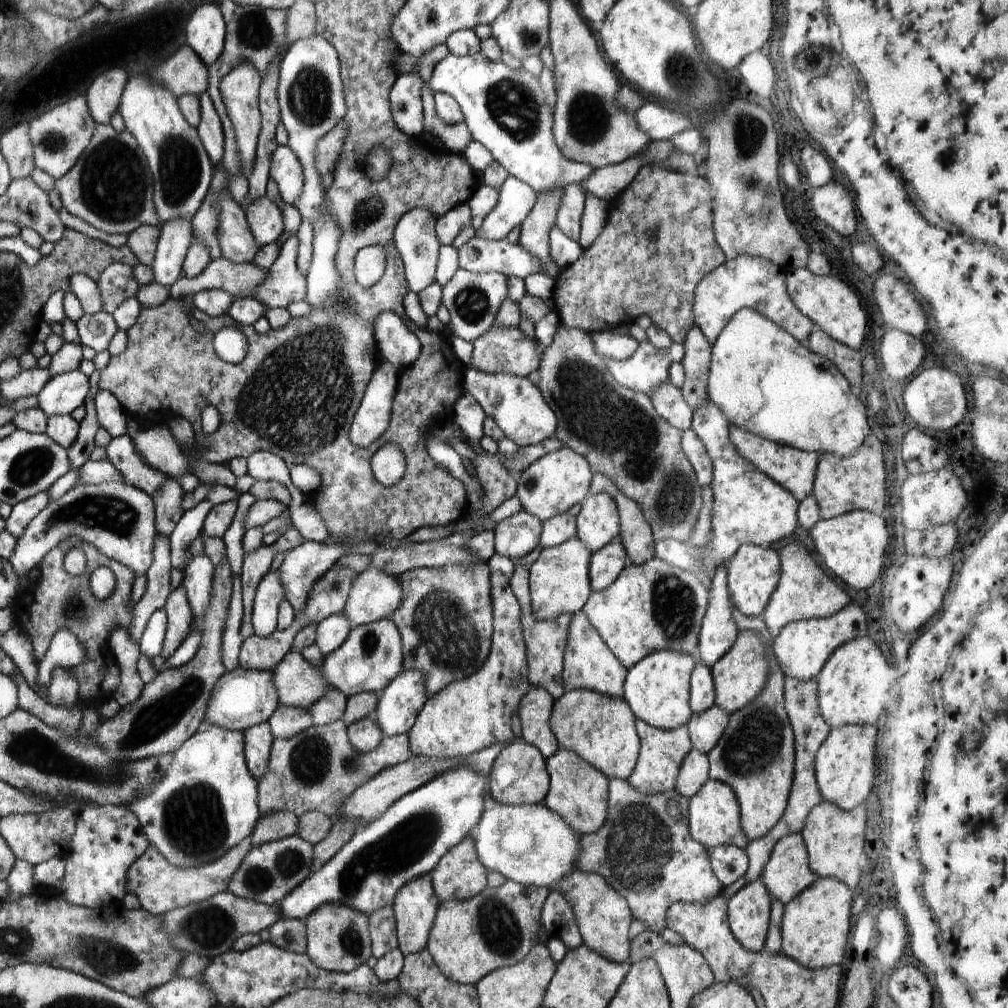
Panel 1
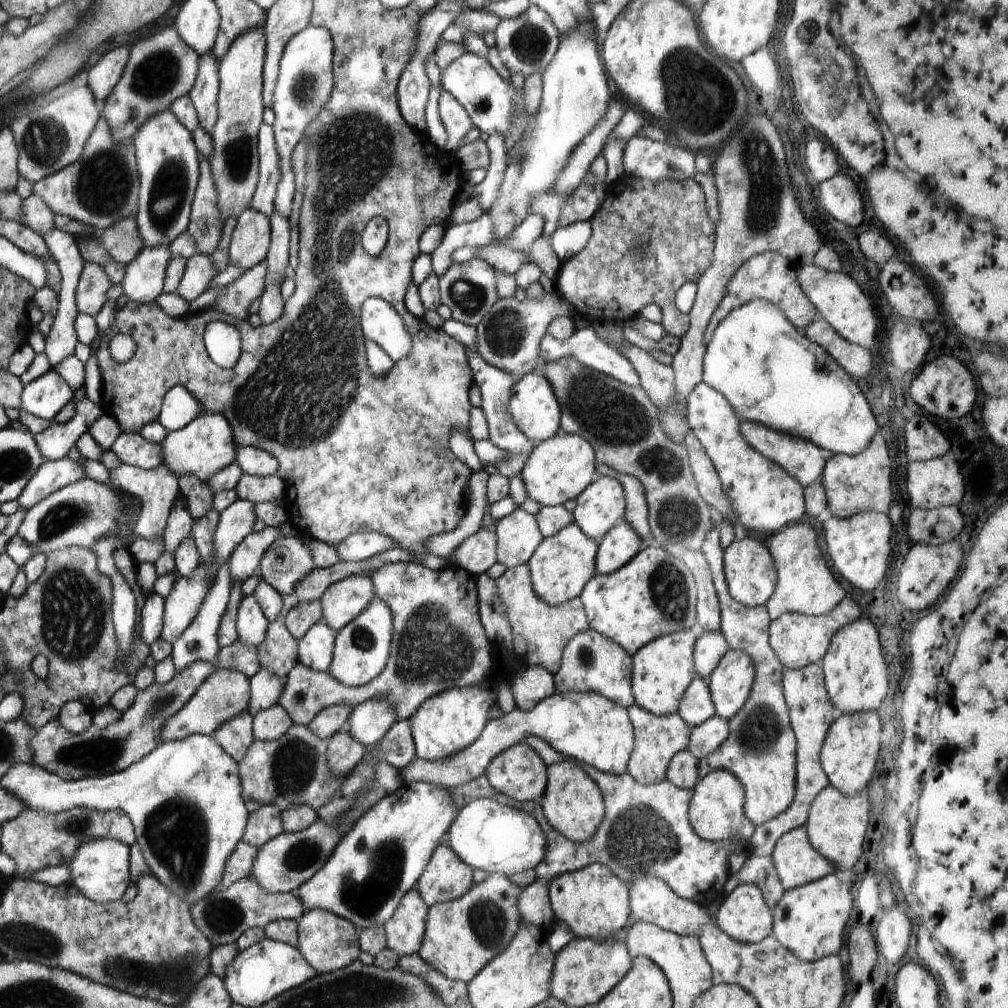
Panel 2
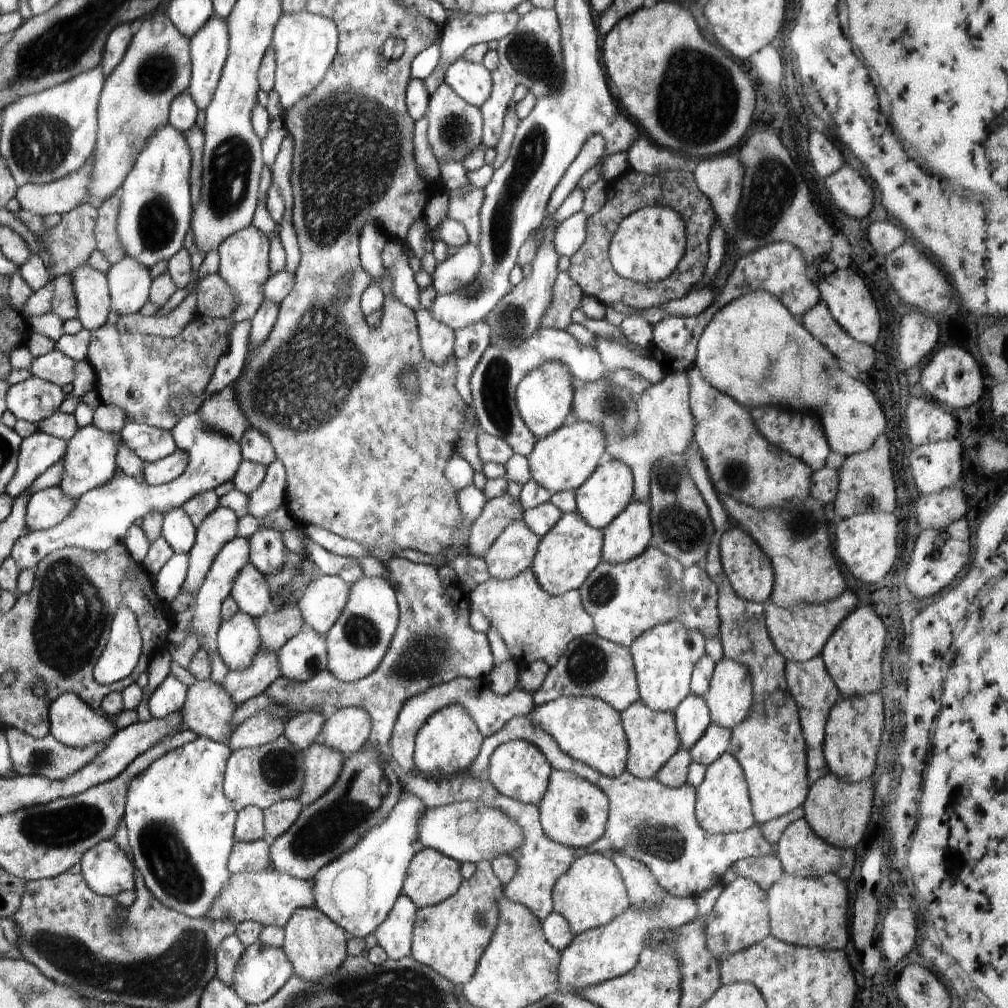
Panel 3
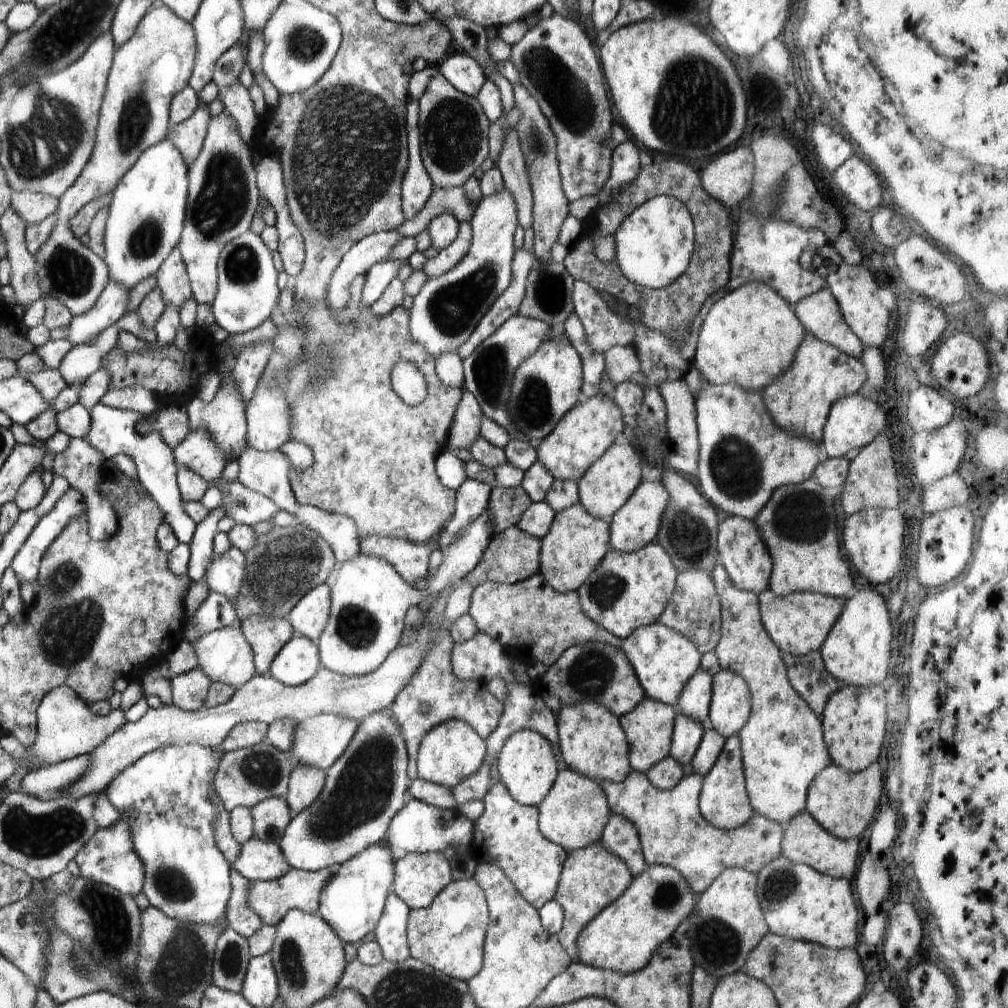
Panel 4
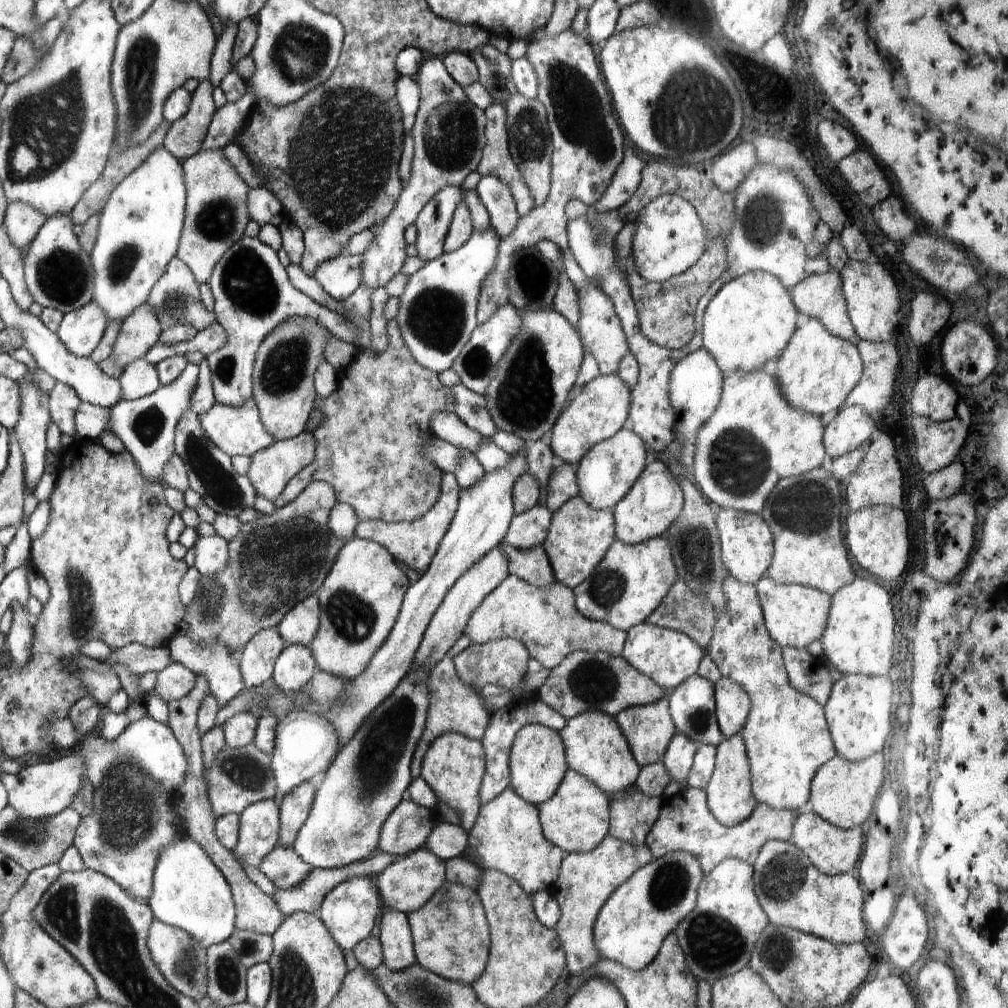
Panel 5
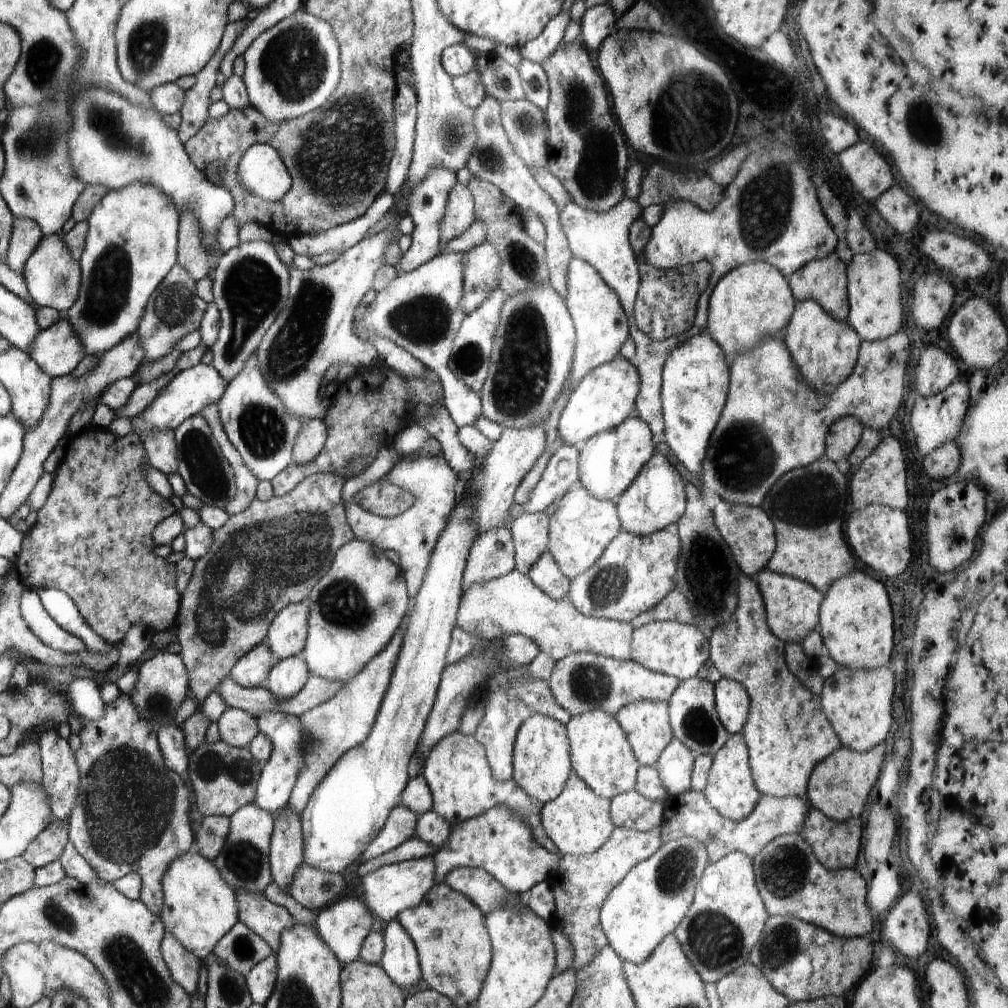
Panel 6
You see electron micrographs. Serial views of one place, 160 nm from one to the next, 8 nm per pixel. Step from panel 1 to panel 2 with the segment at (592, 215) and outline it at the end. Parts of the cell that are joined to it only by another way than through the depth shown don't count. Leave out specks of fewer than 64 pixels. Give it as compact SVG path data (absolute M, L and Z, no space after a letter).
M588 221L574 223L573 225L558 227L549 238L551 249L559 260L566 261L584 248L591 237L591 223Z

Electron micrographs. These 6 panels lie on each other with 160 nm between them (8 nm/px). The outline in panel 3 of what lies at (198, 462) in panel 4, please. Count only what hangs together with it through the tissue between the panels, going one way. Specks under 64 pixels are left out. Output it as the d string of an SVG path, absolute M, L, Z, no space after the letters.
M176 449L170 456L153 463L144 463L143 479L146 485L161 485L169 483L184 472L187 467L189 455Z

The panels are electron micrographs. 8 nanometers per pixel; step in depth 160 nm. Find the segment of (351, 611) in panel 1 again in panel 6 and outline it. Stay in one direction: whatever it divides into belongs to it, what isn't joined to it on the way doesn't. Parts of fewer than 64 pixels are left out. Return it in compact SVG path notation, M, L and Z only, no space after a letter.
M308 601L283 608L270 623L265 644L274 656L283 659L302 654L308 634Z

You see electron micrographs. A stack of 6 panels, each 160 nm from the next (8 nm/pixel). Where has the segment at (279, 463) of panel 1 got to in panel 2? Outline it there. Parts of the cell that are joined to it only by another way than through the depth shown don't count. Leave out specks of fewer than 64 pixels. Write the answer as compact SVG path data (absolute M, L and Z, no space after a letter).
M240 447L235 452L236 462L243 473L261 477L276 475L279 464L273 454L254 447Z

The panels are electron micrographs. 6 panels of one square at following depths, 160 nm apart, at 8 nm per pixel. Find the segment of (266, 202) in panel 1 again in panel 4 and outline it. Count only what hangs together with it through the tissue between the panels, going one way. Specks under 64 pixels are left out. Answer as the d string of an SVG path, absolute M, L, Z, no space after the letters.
M245 232L228 241L217 262L217 295L212 303L215 324L230 335L245 333L274 318L279 302L278 271L272 262L269 246L260 235Z

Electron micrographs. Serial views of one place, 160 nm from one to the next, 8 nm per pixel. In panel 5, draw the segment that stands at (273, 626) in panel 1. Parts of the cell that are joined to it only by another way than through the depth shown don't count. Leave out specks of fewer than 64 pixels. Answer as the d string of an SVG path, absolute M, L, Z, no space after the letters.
M188 634L174 636L168 644L168 650L174 663L187 664L196 675L202 675L209 680L209 694L214 696L221 707L232 700L240 692L241 687L244 687L243 682L239 682L243 678L240 657L233 654L220 639L203 643L191 639Z

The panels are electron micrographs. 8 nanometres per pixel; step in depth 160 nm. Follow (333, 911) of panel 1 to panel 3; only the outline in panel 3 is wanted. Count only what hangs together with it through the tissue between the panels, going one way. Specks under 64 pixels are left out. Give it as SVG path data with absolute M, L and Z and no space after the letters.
M316 907L294 910L284 930L285 941L282 948L293 964L295 974L303 980L319 982L319 978L338 970L348 956L346 953L347 932Z

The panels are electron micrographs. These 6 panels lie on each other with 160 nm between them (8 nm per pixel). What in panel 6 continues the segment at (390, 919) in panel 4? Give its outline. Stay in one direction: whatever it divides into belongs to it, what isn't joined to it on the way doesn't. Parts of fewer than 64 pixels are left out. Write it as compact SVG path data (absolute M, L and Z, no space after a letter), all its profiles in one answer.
M398 919L384 924L382 933L385 949L379 965L396 986L409 990L422 979L415 944Z

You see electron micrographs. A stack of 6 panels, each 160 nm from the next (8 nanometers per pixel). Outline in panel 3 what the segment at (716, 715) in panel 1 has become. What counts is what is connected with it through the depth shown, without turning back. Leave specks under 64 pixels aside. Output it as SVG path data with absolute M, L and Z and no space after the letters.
M711 723L704 734L689 748L691 759L708 766L729 750L731 730Z

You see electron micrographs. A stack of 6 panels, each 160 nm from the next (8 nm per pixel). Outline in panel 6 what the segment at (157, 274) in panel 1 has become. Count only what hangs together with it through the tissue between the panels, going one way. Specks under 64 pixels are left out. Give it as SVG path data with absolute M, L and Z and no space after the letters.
M64 314L56 325L40 331L28 354L51 378L70 375L86 355L79 334Z

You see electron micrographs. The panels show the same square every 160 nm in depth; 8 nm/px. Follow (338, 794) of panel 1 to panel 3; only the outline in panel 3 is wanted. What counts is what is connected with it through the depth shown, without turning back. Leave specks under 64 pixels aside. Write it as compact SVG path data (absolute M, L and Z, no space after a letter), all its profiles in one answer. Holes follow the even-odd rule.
M484 679L454 680L430 687L421 695L409 698L399 710L396 724L391 732L390 746L393 764L397 770L406 774L416 770L413 754L415 738L426 719L441 708L460 703L473 718L483 737L492 736L514 717L526 717L534 707L533 696L526 691L514 687L507 695L497 695ZM286 735L256 748L232 750L224 773L225 795L237 811L248 805L267 809L286 799L298 799L305 778L304 753Z

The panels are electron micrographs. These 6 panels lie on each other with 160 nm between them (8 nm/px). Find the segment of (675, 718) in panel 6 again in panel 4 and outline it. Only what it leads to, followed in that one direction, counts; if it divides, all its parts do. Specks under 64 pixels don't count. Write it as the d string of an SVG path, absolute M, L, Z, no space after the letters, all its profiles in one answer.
M704 669L698 670L686 683L675 706L677 712L708 725L707 714L712 696L713 676Z

